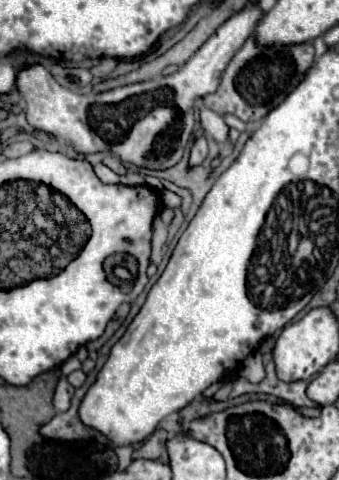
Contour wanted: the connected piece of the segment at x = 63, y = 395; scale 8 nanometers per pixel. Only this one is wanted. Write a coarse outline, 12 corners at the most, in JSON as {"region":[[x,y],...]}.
{"region":[[60,376],[54,392],[54,408],[66,412],[74,386]]}

